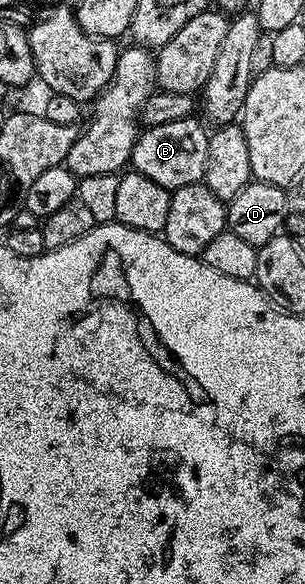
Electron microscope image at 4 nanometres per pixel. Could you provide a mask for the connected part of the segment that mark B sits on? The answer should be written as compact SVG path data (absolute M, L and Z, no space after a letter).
M190 117L144 128L133 146L132 170L143 173L143 177L151 177L155 185L170 189L202 182L207 169L210 132L204 131L195 120L196 118Z

